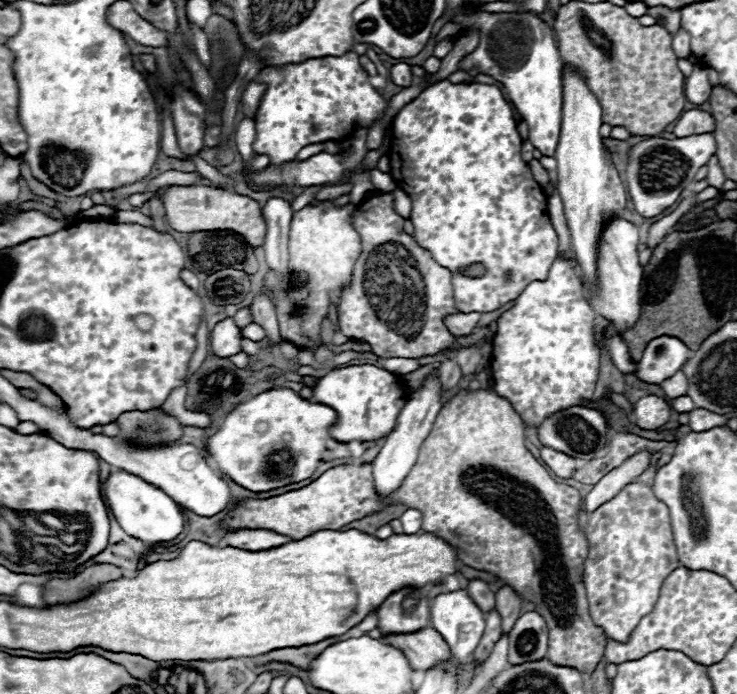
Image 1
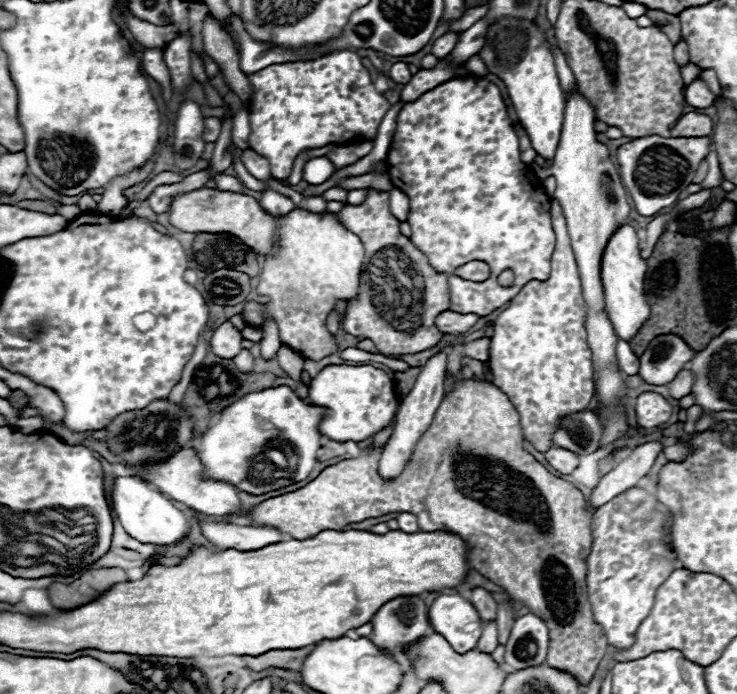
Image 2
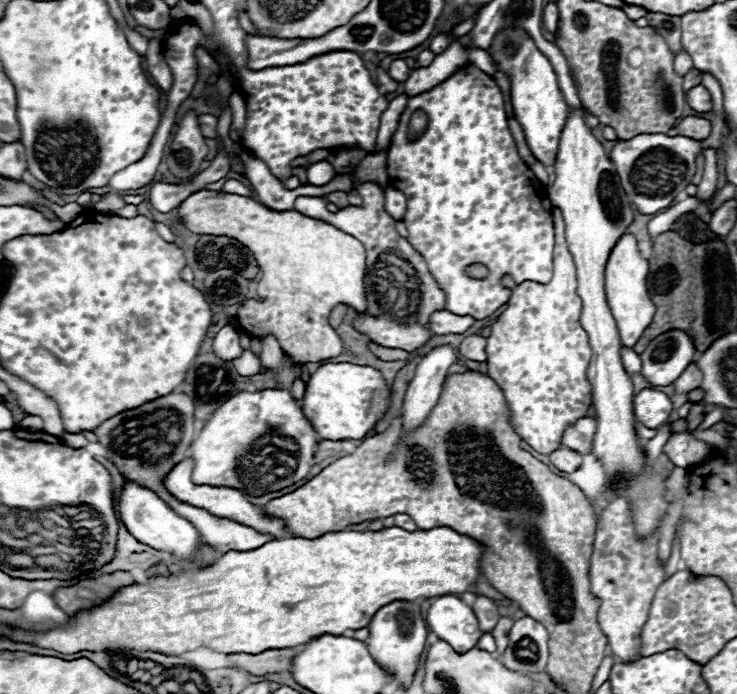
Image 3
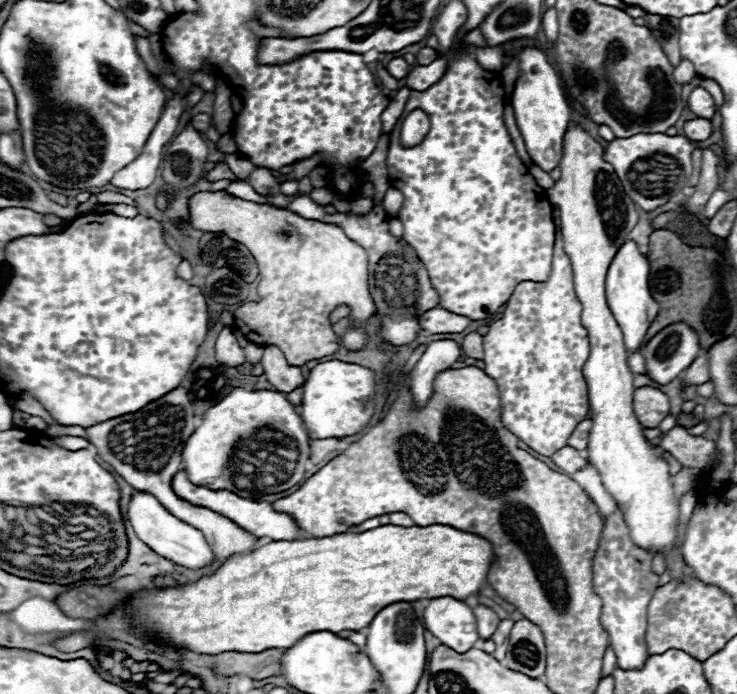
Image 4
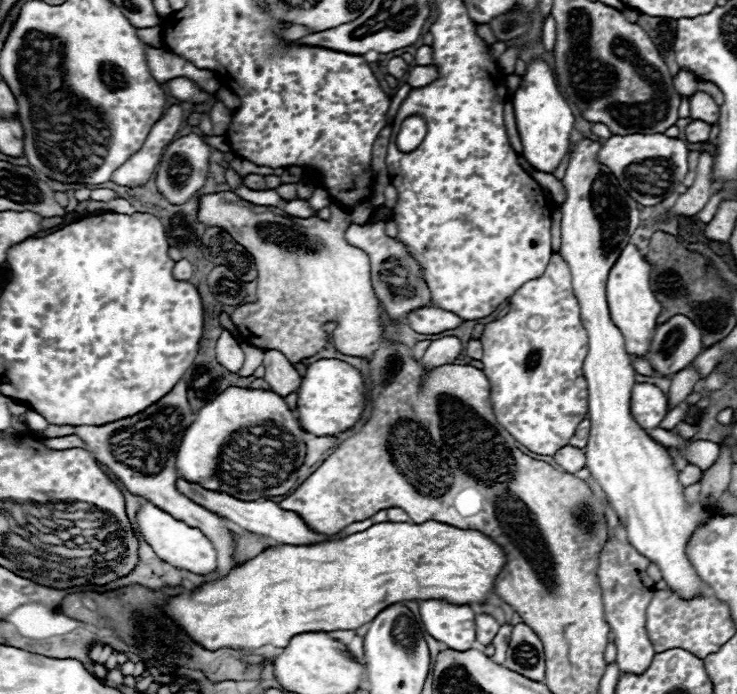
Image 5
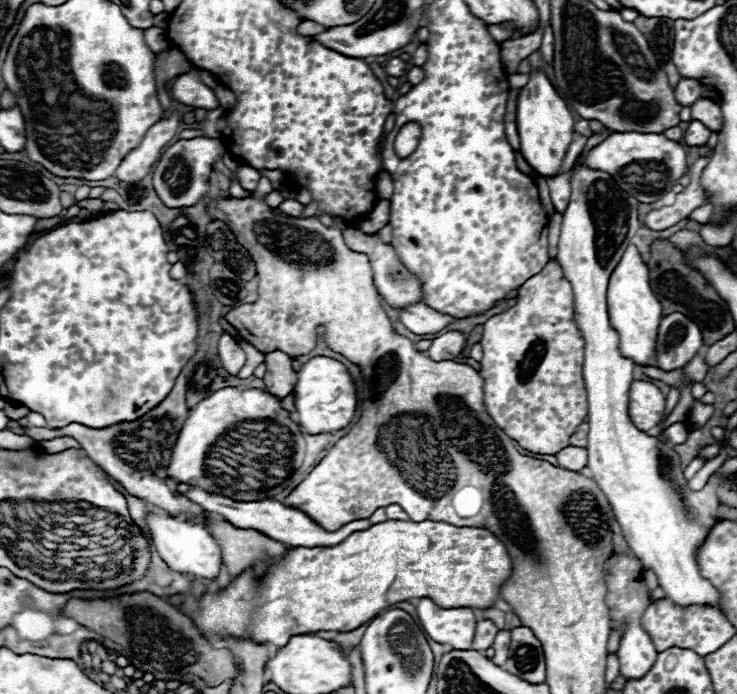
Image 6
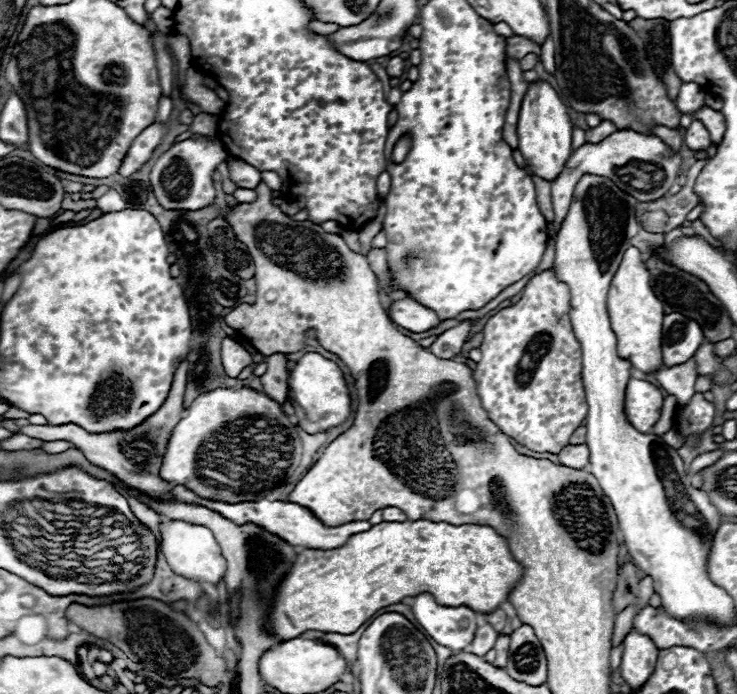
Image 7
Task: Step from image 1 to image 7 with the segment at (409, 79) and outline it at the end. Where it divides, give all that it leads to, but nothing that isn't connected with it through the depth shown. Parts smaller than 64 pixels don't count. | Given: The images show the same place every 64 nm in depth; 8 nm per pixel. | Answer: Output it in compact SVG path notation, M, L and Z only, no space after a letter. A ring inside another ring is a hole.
M394 56L394 58L388 62L388 66L386 66L386 72L388 72L390 76L394 76L394 78L402 76L404 70L406 70L406 60L402 60L400 56Z

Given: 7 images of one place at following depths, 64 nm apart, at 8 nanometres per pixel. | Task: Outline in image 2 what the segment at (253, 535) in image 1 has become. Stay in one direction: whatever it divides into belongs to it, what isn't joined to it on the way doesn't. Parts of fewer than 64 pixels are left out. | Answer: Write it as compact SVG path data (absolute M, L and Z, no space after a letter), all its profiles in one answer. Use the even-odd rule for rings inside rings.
M194 512L200 518L200 530L202 534L218 548L218 550L228 550L228 548L236 548L242 552L248 550L258 550L262 546L274 544L284 540L286 536L280 534L274 528L256 528L256 526L238 526L238 524L230 524L230 522L214 522L208 520L204 514Z

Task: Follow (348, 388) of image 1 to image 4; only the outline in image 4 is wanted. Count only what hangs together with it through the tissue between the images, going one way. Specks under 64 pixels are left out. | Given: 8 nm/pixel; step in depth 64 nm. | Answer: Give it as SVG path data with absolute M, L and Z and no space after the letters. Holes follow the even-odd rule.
M328 360L314 366L302 384L302 404L298 408L304 428L314 438L340 438L358 434L374 414L376 384L374 372L342 360Z

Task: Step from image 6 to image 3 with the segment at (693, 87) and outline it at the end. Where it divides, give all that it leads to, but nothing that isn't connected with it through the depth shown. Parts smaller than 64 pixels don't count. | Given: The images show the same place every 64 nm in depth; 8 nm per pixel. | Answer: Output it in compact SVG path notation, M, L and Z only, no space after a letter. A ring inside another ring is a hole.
M684 50L678 52L678 56L676 56L676 60L674 60L674 68L676 68L676 74L680 74L680 76L686 76L686 74L694 68L690 56L688 56Z

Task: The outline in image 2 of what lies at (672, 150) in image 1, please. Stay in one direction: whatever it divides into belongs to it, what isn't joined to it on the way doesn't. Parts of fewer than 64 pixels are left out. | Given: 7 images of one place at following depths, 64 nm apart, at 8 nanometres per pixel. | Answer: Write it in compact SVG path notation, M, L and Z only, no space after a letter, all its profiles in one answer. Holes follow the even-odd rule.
M642 136L622 144L616 152L620 164L620 176L626 192L630 194L638 214L656 216L662 208L672 206L678 194L692 184L698 164L712 150L708 138L664 138L664 136Z

